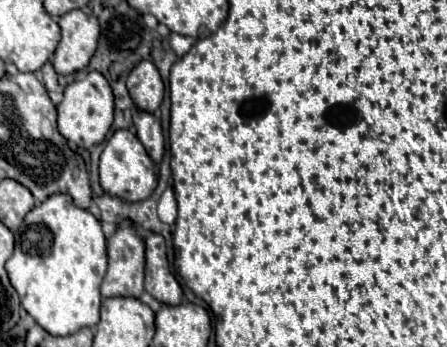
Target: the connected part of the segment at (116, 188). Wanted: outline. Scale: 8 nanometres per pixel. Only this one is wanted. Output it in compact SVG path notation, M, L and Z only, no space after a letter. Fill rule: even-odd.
M116 130L106 142L104 152L100 154L100 184L106 194L116 196L126 202L146 200L154 192L158 184L158 178L154 174L154 162L150 160L150 156L146 154L144 146L140 144L134 132Z

